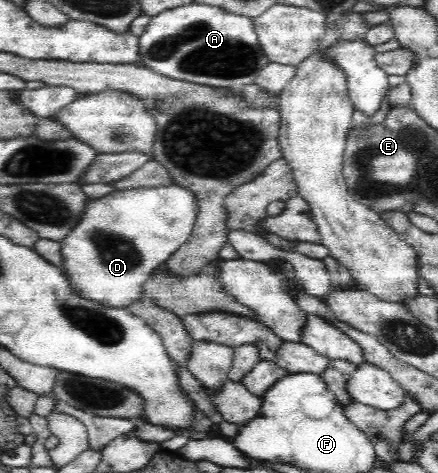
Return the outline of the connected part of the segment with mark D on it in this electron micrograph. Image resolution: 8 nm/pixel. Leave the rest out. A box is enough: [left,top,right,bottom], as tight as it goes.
[60,183,199,309]

